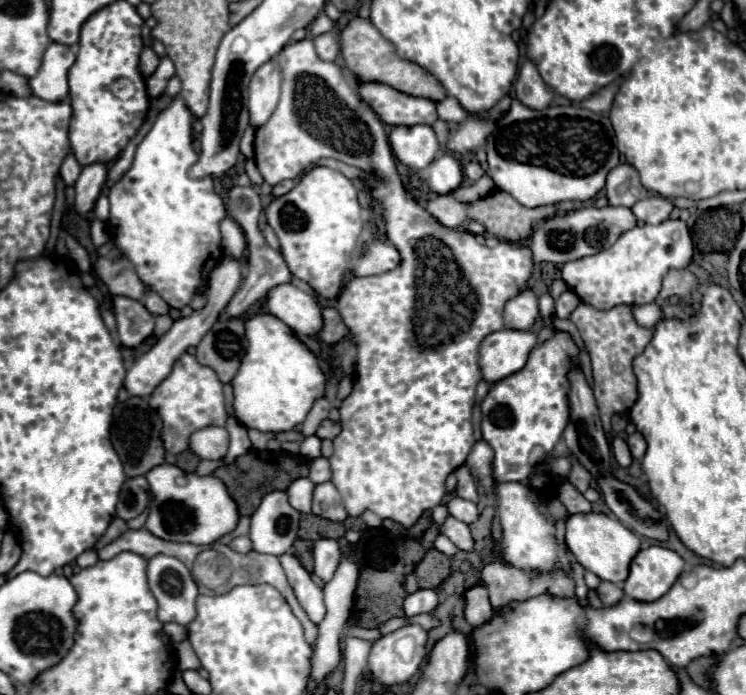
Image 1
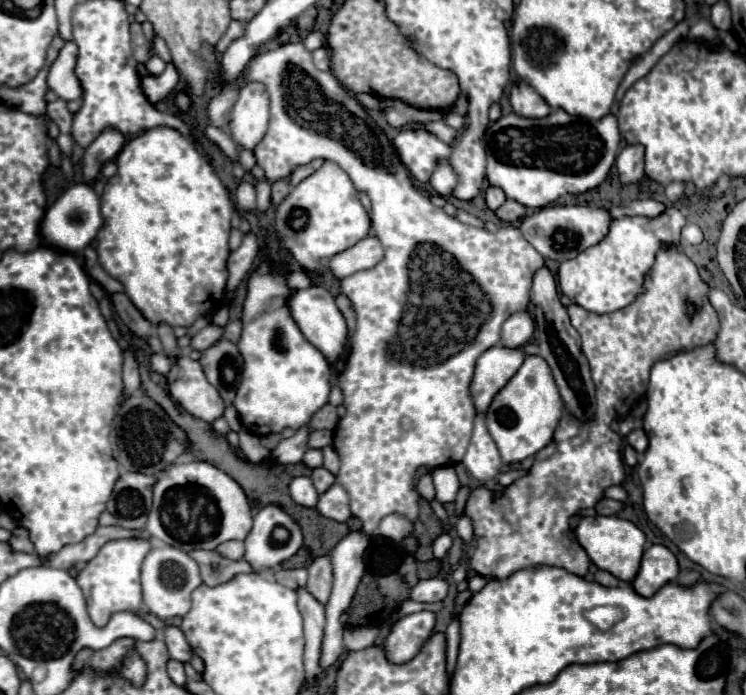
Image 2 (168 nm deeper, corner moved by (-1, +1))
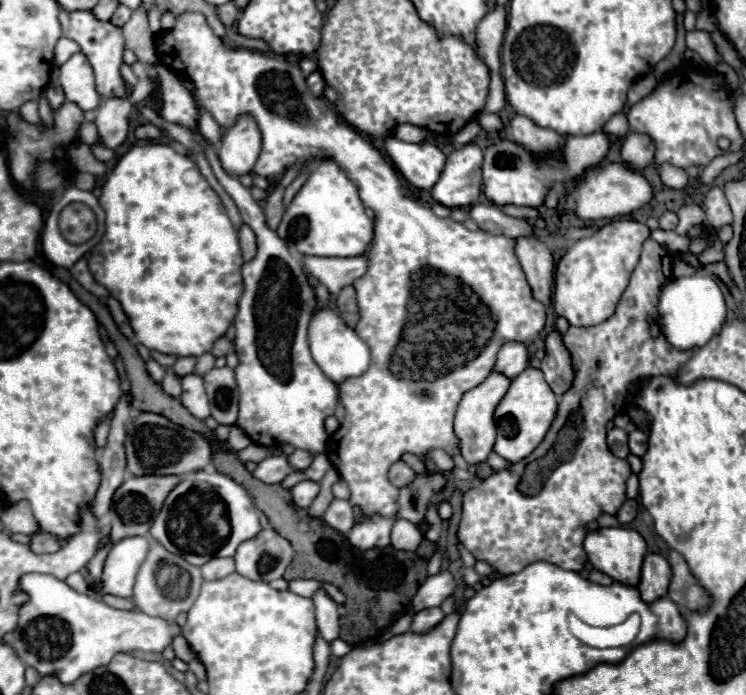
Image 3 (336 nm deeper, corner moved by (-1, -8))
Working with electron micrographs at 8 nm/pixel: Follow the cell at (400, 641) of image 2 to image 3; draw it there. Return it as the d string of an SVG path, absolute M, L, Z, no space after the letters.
M426 608L426 610L420 610L420 612L414 616L412 632L428 632L428 630L432 630L436 624L440 624L442 618L444 618L442 608Z

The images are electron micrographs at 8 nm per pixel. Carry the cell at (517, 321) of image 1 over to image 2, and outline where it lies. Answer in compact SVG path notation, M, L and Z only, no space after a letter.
M518 311L506 319L502 325L502 339L500 343L504 347L520 347L526 345L532 339L534 333L534 321L528 315L528 311Z

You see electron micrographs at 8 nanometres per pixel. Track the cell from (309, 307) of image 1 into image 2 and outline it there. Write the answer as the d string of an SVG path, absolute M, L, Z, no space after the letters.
M308 287L308 289L298 289L292 293L292 297L288 299L288 307L290 307L290 315L296 321L296 325L300 327L302 335L332 363L338 357L344 357L344 343L346 343L346 321L342 317L342 313L338 311L334 297L322 289L322 287Z

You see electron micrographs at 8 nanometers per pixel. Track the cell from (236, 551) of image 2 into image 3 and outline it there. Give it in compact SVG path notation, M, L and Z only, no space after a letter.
M214 558L202 566L204 580L220 580L234 572L234 558Z

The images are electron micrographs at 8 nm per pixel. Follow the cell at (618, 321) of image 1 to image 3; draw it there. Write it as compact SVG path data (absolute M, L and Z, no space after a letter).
M648 238L642 246L640 262L630 276L630 284L624 290L616 312L604 320L602 324L576 328L570 326L564 334L564 346L572 356L574 364L574 384L568 392L560 396L558 414L542 440L542 444L526 456L526 460L510 464L510 468L496 470L488 478L484 478L478 486L464 492L462 504L462 520L458 528L458 540L474 554L476 560L488 562L498 574L514 574L526 568L532 562L544 560L556 564L564 570L580 572L586 562L584 552L584 536L570 536L576 528L584 528L588 522L596 520L602 510L612 510L616 514L626 500L626 480L632 474L628 462L616 458L606 446L606 424L622 410L622 402L626 400L626 390L630 384L638 386L648 376L670 376L674 374L692 352L680 352L672 348L664 336L652 338L648 330L648 318L658 320L656 304L662 286L672 276L672 254L664 250L658 242Z

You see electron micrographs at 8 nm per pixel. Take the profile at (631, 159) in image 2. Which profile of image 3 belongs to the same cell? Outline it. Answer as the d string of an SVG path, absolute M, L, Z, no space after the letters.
M630 132L622 146L622 160L636 170L648 166L654 160L654 142L650 140L650 136Z

